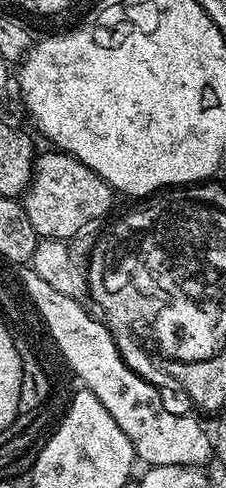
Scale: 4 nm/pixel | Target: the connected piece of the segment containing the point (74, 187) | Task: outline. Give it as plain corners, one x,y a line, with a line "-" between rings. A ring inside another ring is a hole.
49,151
34,158
34,174
30,177
30,186
20,200
32,227
36,227
39,238
51,237
57,241
66,241
77,235
81,229
98,221
114,205
115,190
96,171
80,163
70,153

